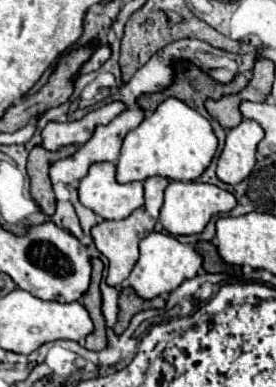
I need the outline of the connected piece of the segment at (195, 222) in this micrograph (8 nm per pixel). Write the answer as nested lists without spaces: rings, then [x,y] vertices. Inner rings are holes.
[[[170,182],[164,190],[164,206],[160,210],[160,224],[172,234],[200,234],[212,216],[226,214],[236,206],[236,198],[218,186],[202,182]]]

